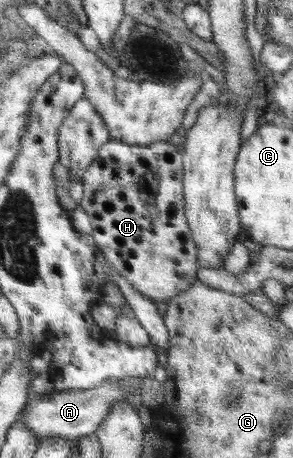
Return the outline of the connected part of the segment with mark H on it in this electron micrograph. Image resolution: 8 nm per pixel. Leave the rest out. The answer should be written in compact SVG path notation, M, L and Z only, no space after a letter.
M109 139L98 150L92 165L85 169L83 197L79 206L89 217L91 236L105 259L120 275L129 281L136 292L150 298L154 304L168 303L178 294L186 292L197 280L199 270L197 242L192 241L188 221L184 217L182 199L183 155L170 142L150 145L128 145L126 142Z

